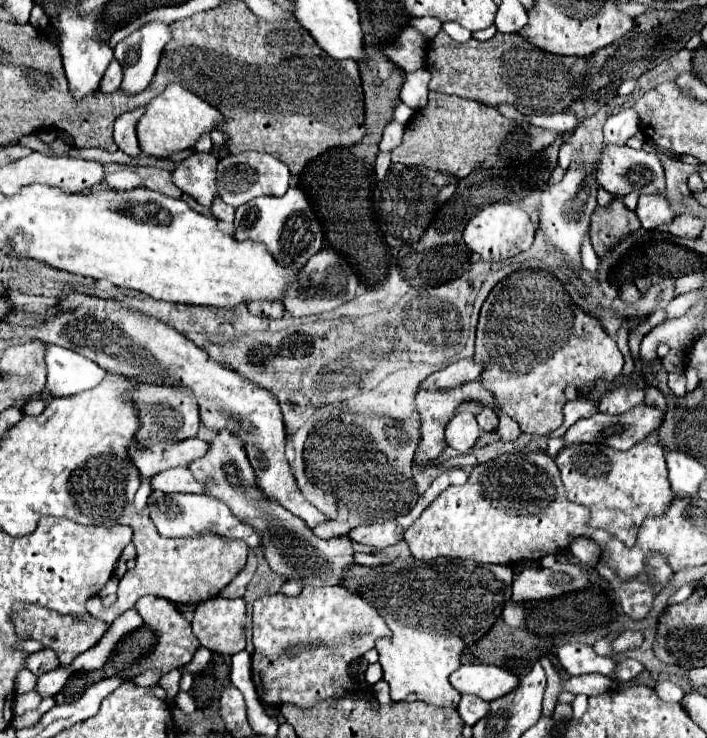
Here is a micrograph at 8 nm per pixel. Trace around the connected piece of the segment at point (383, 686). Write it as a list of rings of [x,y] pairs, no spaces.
[[[378,681],[374,685],[374,693],[376,693],[376,699],[382,703],[382,705],[392,705],[392,697],[390,697],[390,689],[388,689],[388,683],[386,681]]]

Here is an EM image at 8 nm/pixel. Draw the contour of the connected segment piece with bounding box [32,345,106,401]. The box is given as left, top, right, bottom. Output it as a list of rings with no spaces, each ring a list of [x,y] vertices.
[[[46,345],[44,361],[48,369],[48,381],[40,393],[32,395],[32,399],[46,401],[50,397],[74,395],[96,387],[106,375],[106,371],[94,361],[56,345]]]

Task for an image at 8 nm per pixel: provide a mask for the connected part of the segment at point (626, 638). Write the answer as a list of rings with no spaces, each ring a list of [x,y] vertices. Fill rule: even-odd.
[[[628,629],[628,631],[620,633],[620,637],[614,641],[614,649],[618,649],[618,653],[622,653],[622,651],[630,649],[632,645],[640,645],[642,641],[644,641],[642,631],[632,631],[632,629]]]

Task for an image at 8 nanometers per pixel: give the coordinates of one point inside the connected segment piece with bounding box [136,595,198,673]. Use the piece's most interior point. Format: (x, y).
(176, 644)

